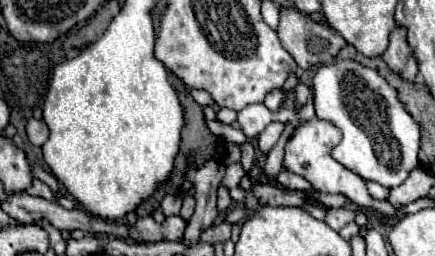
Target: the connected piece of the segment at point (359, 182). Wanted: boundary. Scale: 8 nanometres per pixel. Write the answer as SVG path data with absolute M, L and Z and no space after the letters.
M309 121L309 123L303 123L295 129L295 133L291 135L291 139L287 141L287 147L285 147L285 167L301 177L305 177L313 189L317 191L323 191L323 193L341 193L345 195L347 199L351 199L353 203L357 203L359 207L367 205L367 207L375 207L379 209L381 213L393 217L397 213L397 207L393 207L391 203L383 203L383 201L375 201L369 193L367 193L367 187L365 187L365 181L355 175L353 171L345 169L339 161L335 161L329 153L333 149L333 145L337 145L337 141L341 141L341 133L337 133L337 129L333 129L333 125L325 125L325 121Z

